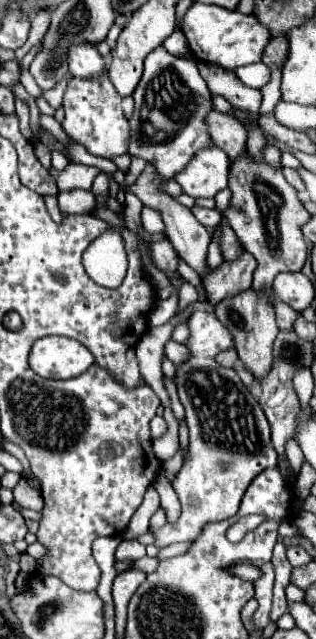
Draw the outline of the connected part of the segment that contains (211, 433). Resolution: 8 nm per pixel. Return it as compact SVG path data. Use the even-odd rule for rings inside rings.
M194 309L188 327L188 349L192 351L192 359L180 365L176 383L190 429L190 457L174 479L174 491L182 503L182 515L176 523L154 531L158 547L176 541L194 541L202 533L204 523L234 517L252 479L268 467L278 467L278 455L270 439L270 425L252 393L246 391L242 383L232 383L232 387L198 387L198 371L200 379L202 375L206 379L206 371L212 371L214 367L214 355L236 347L232 333L218 321L214 311L208 309ZM222 463L228 463L228 469L222 469Z

